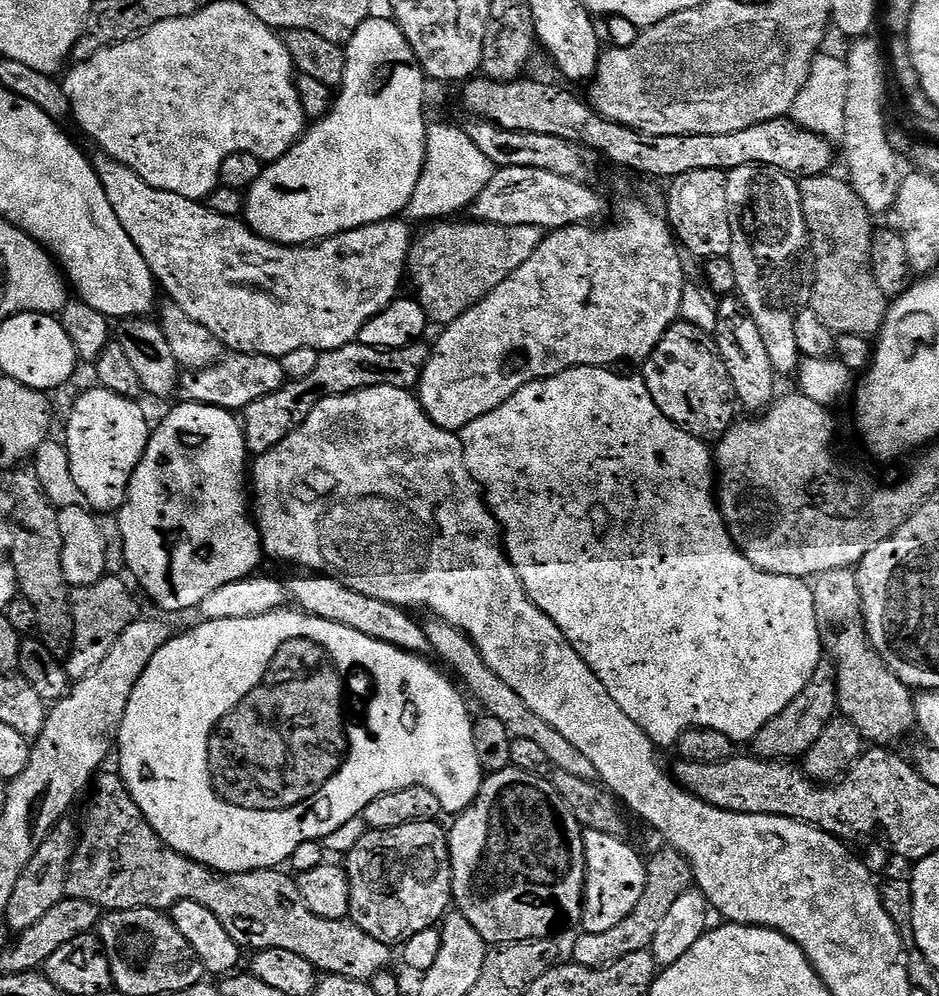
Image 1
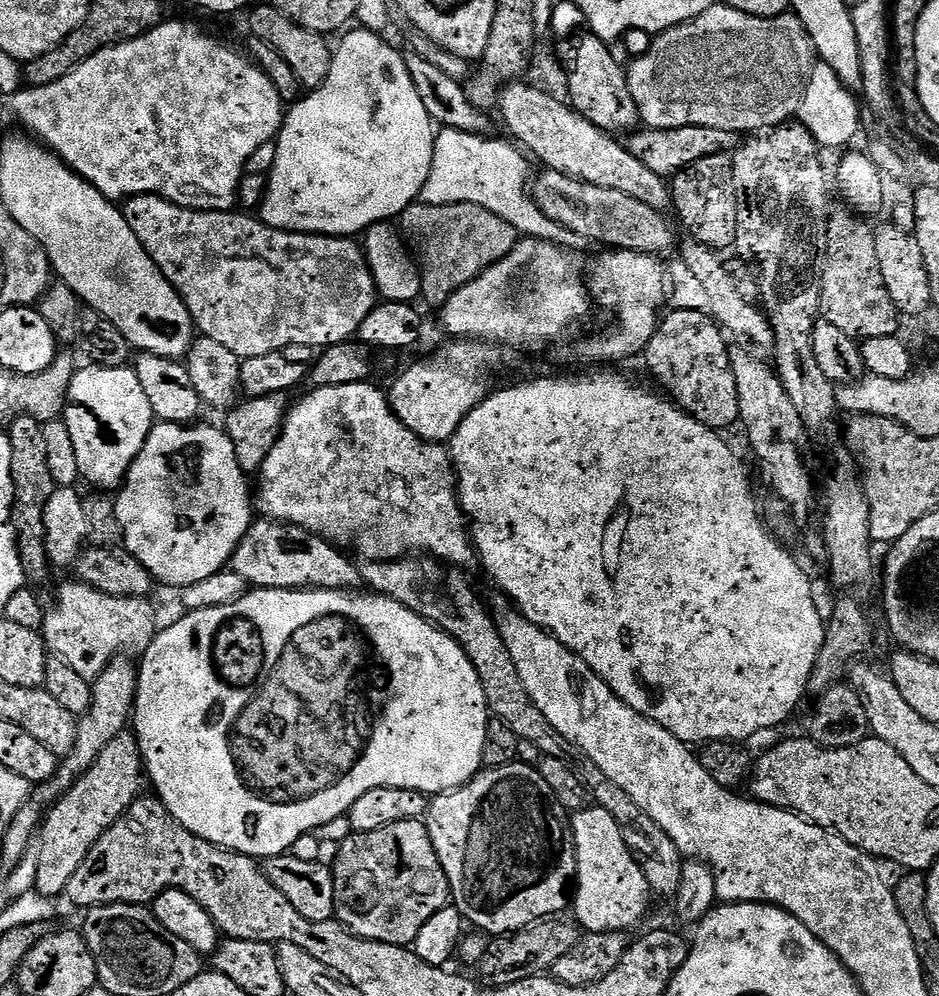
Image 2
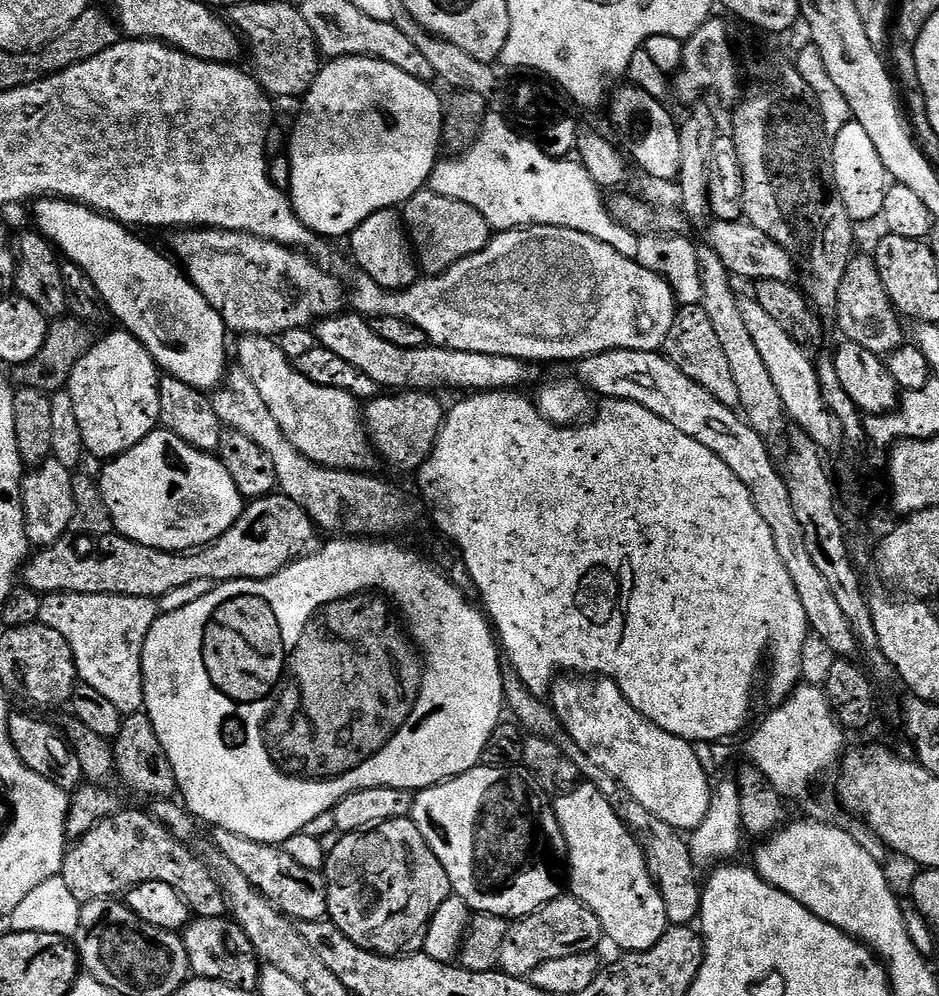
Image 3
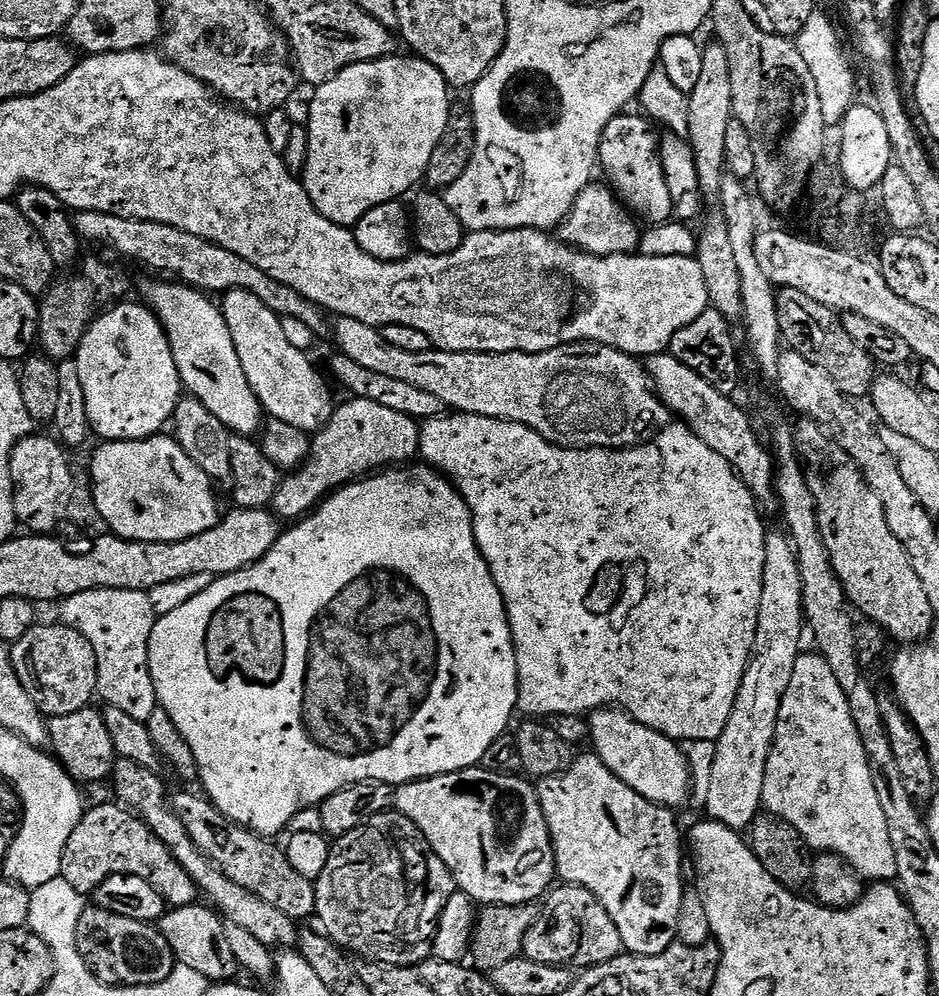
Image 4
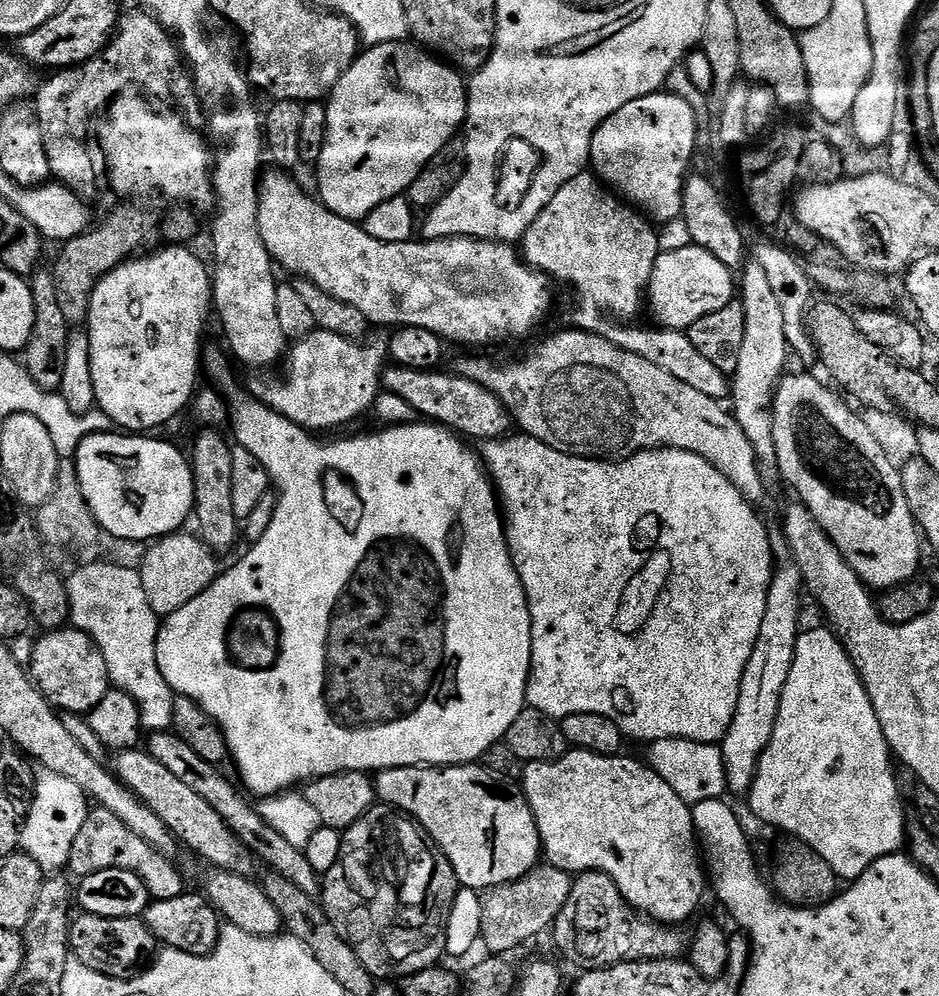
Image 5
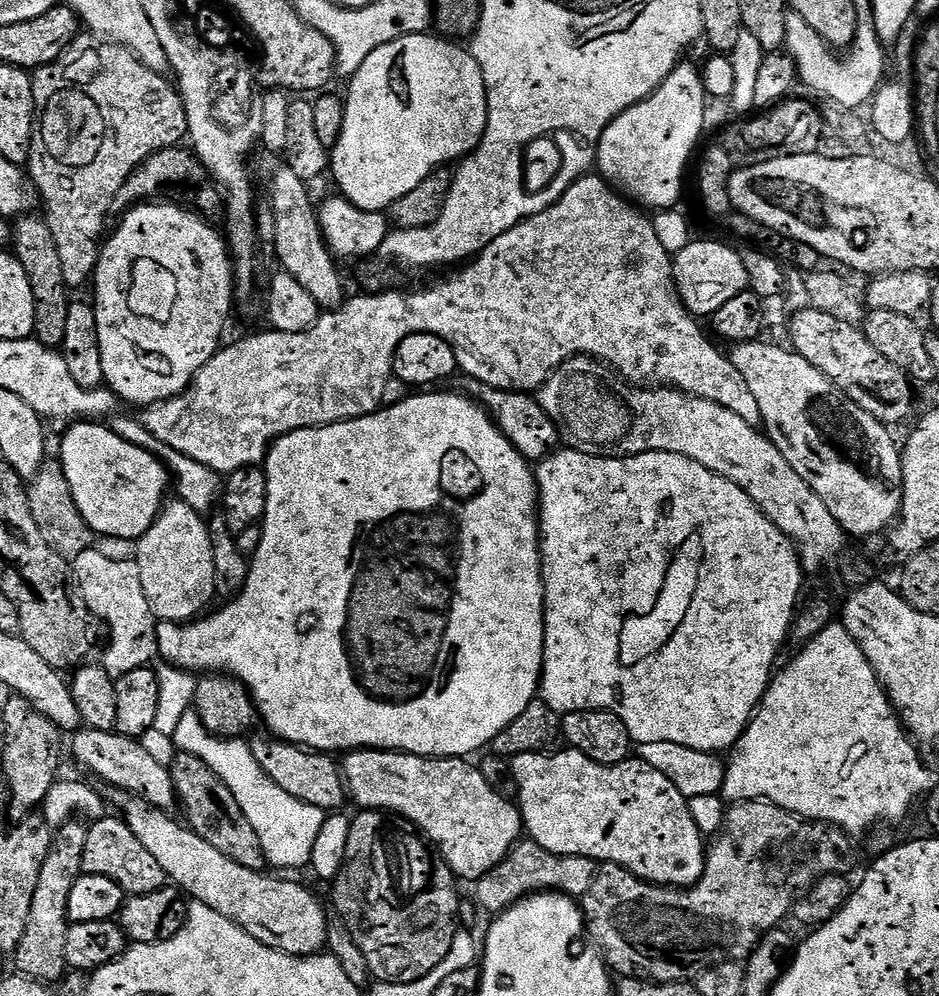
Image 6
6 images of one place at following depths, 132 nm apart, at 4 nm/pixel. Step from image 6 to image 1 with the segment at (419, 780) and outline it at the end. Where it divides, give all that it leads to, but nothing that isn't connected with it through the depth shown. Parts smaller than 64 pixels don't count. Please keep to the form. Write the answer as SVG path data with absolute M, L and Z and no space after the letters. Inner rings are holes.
M513 766L494 772L483 777L480 785L480 792L474 798L474 802L465 812L459 813L456 820L450 824L448 832L448 849L452 859L452 899L455 907L482 934L482 938L489 946L497 944L513 944L523 940L542 940L551 937L552 932L559 928L568 928L571 924L579 925L582 920L584 910L584 833L585 829L581 828L580 823L574 818L574 814L566 806L566 802L558 794L551 779L535 776L532 772L527 772L524 768Z

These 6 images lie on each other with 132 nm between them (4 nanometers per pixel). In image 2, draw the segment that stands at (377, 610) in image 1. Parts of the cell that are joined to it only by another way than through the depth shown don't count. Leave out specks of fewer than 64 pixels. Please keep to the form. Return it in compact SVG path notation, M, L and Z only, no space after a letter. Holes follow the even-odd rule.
M267 518L257 519L242 538L230 561L231 571L242 574L252 588L274 590L311 590L329 588L331 592L356 590L362 584L362 572L355 568L337 545L299 528L296 524L281 524Z

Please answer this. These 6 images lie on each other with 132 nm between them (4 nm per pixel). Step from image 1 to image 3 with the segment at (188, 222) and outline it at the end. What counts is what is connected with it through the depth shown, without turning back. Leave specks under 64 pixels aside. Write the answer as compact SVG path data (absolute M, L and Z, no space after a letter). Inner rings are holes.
M185 228L173 236L176 237L172 240L171 255L186 269L189 282L199 290L202 298L214 306L229 333L278 338L286 330L307 328L345 311L345 285L343 288L330 273L323 272L316 265L319 263L313 257L299 250L263 240L249 232L231 232L221 228Z

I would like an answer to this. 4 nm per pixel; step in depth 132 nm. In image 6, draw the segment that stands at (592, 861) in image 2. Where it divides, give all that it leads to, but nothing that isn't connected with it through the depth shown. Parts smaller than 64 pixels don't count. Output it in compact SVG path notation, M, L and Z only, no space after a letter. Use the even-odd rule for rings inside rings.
M567 750L568 752L553 751L551 754L547 752L535 752L534 754L518 754L511 757L512 773L516 775L518 782L518 807L520 815L524 818L524 832L538 846L542 846L546 850L550 850L559 856L581 856L582 858L590 858L600 864L617 864L626 870L630 870L640 880L646 880L649 884L659 884L670 888L689 889L702 878L704 873L704 858L706 855L706 840L698 830L698 826L694 822L694 818L688 809L689 799L679 792L678 787L670 782L666 775L659 773L654 766L648 765L646 762L637 758L629 758L621 764L602 765L596 761L592 761L582 752L575 750Z

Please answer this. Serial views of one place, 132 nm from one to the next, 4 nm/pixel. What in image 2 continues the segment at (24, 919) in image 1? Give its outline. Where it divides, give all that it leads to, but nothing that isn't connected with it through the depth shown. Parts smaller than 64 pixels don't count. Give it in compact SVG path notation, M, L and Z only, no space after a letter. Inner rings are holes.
M126 730L110 741L83 776L47 809L38 832L41 844L36 858L35 891L49 898L63 897L68 891L70 878L74 878L78 866L82 866L86 854L90 854L98 838L102 838L102 834L126 814L129 806L140 799L145 791L144 784L146 788L144 759L136 733Z

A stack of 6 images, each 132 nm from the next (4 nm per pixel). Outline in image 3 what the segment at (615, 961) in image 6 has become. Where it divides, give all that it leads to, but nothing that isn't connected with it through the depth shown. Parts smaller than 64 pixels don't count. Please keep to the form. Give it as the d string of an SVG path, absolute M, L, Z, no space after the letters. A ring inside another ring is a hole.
M561 894L554 902L542 906L542 910L509 923L498 968L508 976L528 978L536 967L542 966L542 962L550 962L550 958L570 958L570 954L596 952L600 940L600 923L594 913L575 896Z

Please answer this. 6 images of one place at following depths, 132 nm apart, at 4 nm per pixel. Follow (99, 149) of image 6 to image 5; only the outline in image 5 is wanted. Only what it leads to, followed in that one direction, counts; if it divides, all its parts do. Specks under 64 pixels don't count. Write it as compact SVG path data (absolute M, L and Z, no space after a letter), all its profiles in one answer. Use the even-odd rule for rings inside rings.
M125 11L116 26L115 33L104 49L93 60L76 64L73 68L53 71L48 81L41 83L34 92L34 111L40 132L44 135L44 150L48 159L48 171L59 183L79 194L88 194L96 184L96 168L92 165L92 152L84 139L92 116L105 111L117 96L133 89L149 88L156 92L160 84L166 91L191 85L179 47L173 37L157 21L151 12Z

